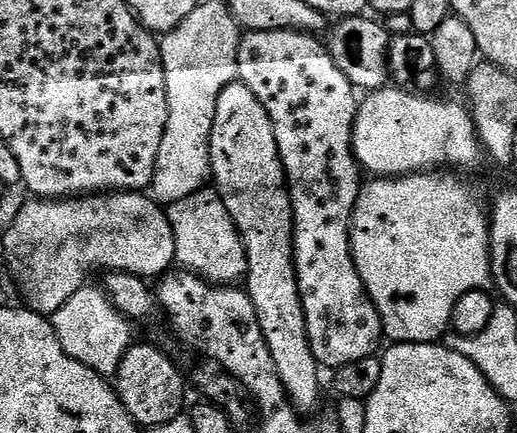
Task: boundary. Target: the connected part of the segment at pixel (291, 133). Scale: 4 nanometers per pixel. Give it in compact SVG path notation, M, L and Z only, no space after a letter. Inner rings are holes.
M263 31L261 33L246 33L241 36L239 41L238 53L238 73L237 78L268 109L268 117L272 117L272 129L276 129L276 145L280 149L282 164L286 170L286 186L290 188L290 200L294 210L294 264L296 265L296 277L300 285L300 301L304 305L304 317L308 325L308 341L312 345L312 353L316 361L323 368L337 369L350 362L360 361L361 358L373 356L378 350L378 342L383 342L384 332L382 330L382 318L376 309L376 305L370 299L370 294L366 292L364 281L356 269L354 255L350 251L350 222L356 209L358 195L362 191L364 182L363 172L358 165L358 158L354 156L354 119L358 116L360 106L360 95L356 88L350 84L348 77L336 69L336 61L332 61L329 50L324 49L321 38L304 31Z

